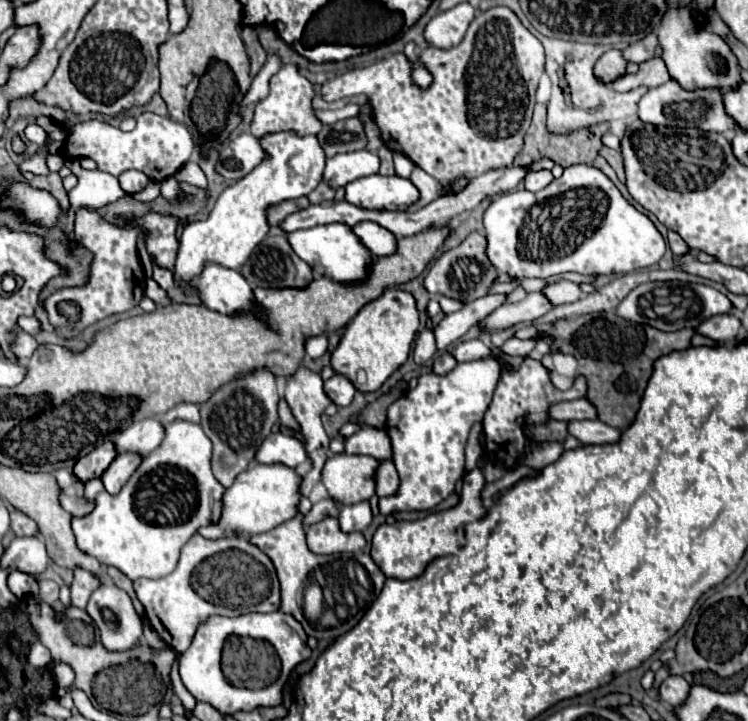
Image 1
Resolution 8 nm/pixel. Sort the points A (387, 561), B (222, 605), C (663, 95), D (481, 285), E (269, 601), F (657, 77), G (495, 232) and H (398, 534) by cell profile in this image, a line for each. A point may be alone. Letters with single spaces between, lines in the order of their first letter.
A H
B E
C
D
F
G

